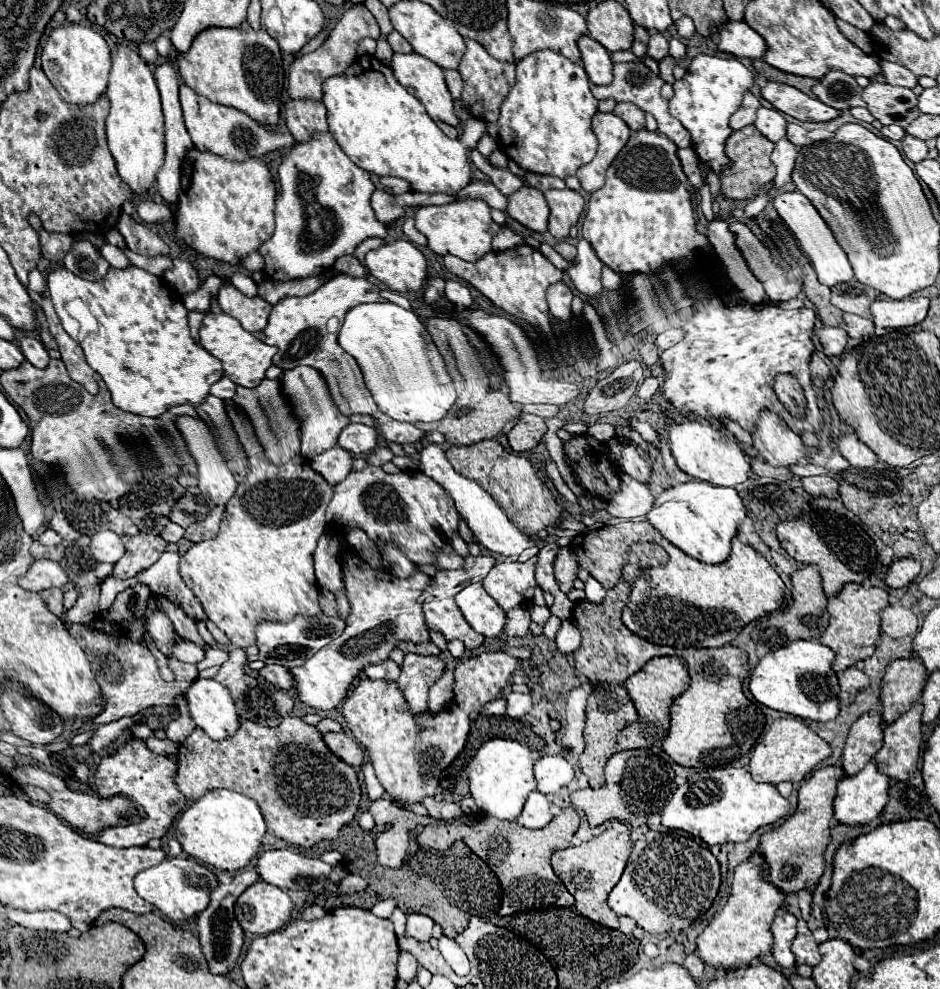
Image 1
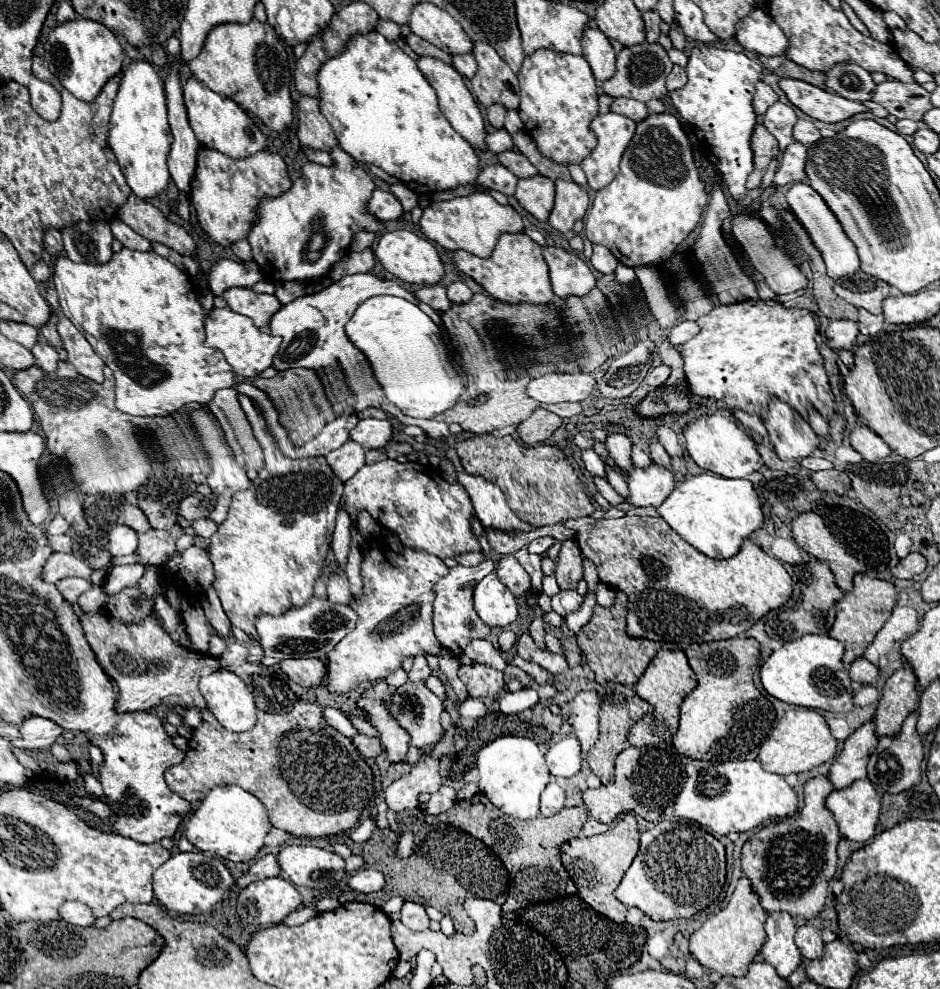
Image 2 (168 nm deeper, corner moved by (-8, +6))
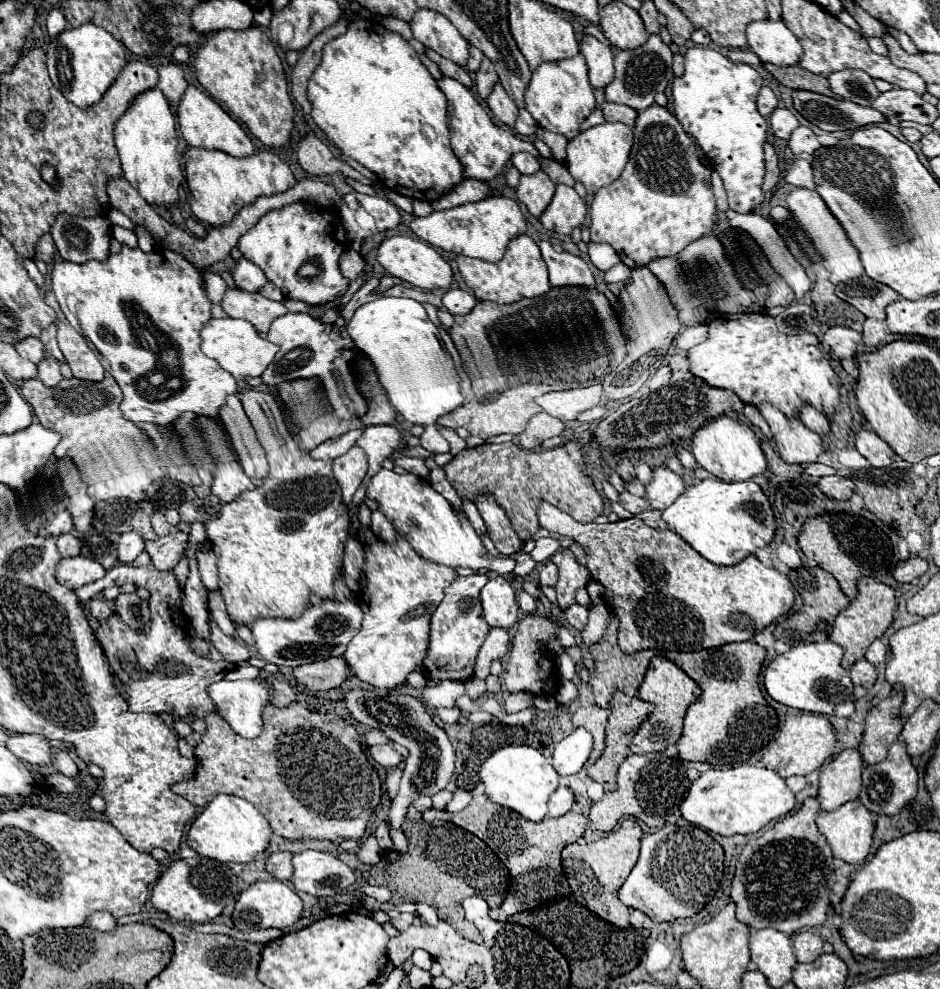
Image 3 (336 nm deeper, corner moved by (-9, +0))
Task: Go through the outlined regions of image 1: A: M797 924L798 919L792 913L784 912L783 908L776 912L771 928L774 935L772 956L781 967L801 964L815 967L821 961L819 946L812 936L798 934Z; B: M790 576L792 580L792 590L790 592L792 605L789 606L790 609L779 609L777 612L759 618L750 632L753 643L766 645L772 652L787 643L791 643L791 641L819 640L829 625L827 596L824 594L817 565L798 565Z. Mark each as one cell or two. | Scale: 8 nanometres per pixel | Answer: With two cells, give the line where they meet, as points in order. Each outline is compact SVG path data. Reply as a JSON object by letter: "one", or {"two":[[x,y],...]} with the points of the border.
{"A":{"two":[[799,934],[790,945],[791,953],[797,965]]},"B":"one"}

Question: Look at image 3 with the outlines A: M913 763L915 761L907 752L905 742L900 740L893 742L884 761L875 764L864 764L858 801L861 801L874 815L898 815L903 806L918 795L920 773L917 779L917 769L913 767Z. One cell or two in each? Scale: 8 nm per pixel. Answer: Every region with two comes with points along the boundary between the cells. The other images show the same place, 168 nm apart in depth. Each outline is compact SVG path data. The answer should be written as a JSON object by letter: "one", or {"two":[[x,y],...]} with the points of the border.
{"A":"one"}

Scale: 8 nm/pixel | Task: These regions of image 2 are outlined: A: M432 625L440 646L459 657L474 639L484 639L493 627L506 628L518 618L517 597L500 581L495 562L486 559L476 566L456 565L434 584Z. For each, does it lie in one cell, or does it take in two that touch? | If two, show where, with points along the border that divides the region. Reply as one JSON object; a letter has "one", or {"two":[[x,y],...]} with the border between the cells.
{"A":{"two":[[494,572],[489,572],[473,588],[472,594],[473,609],[491,627]]}}

